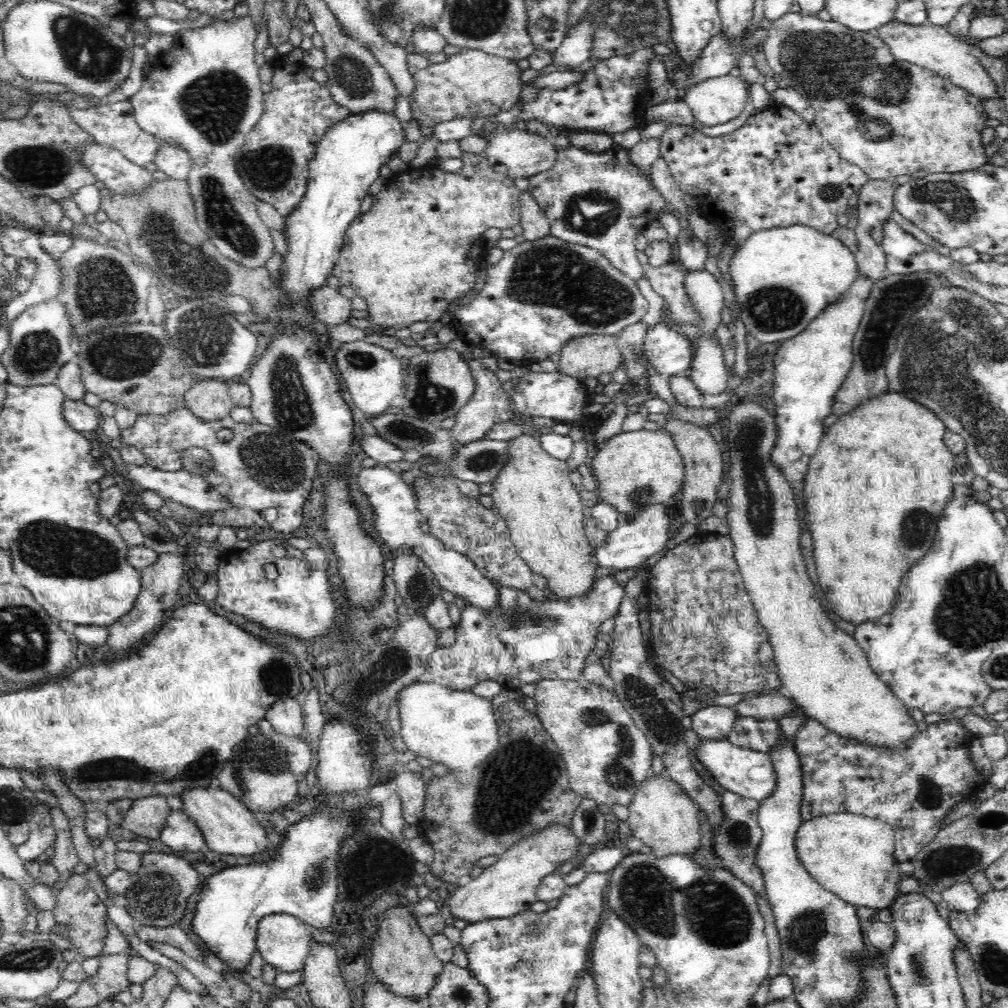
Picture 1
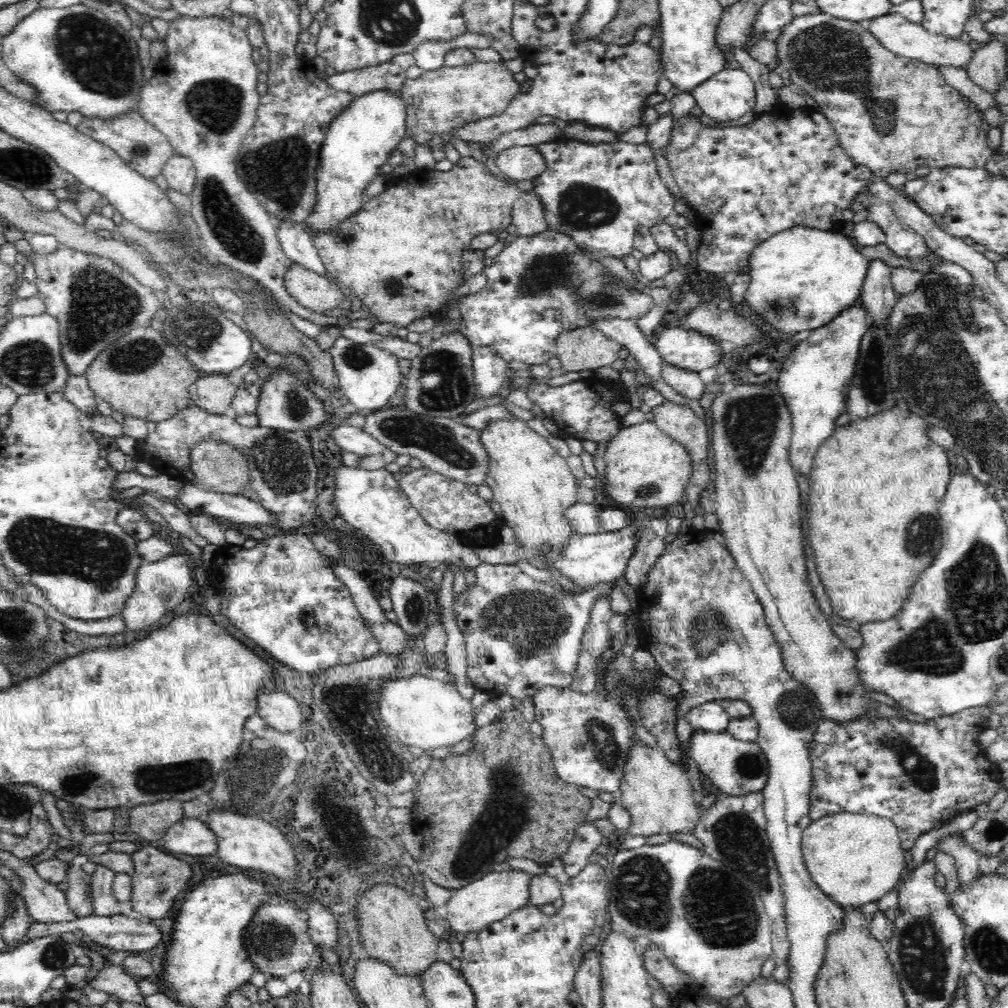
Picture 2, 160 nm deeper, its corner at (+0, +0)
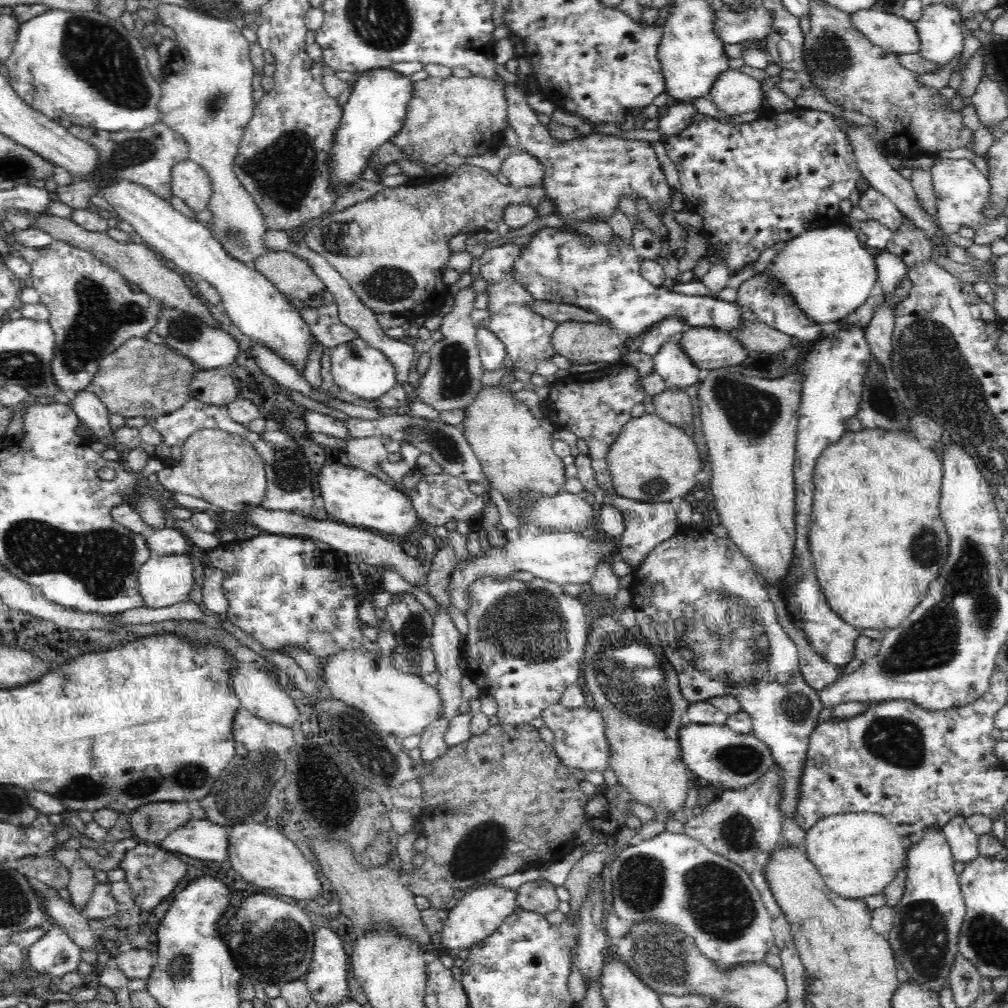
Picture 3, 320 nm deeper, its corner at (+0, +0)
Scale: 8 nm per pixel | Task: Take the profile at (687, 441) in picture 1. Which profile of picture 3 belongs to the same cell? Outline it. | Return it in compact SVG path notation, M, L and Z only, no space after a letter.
M666 389L649 401L655 405L660 419L684 430L692 428L693 408L686 391Z

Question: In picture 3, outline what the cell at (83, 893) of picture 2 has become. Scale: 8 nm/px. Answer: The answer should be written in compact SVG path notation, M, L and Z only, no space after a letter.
M57 841L53 849L55 852L53 857L61 861L70 871L71 880L67 889L72 898L71 904L81 911L90 900L92 892L98 884L94 878L94 869L84 862L79 849L63 848L60 841Z

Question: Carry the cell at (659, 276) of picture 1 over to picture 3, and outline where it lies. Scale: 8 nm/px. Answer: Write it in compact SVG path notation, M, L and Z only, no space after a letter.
M751 315L744 320L743 326L738 331L733 331L731 336L738 340L748 352L770 352L780 354L793 347L794 339L778 330L758 323Z

